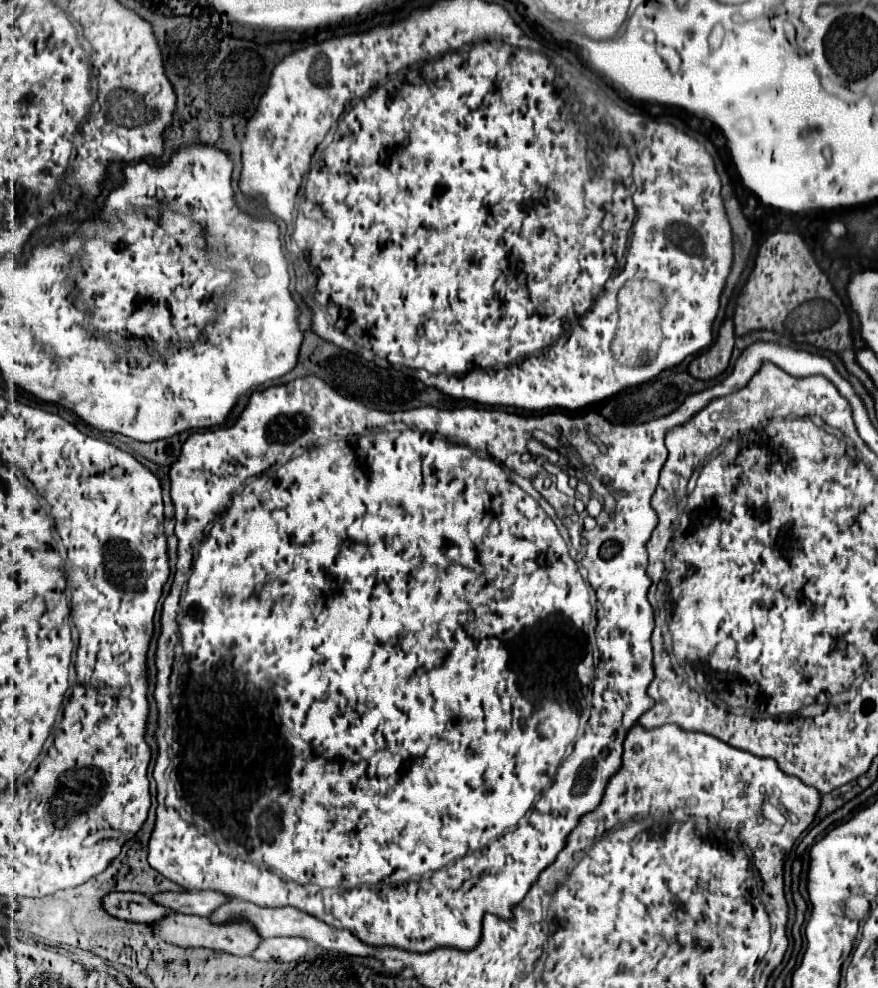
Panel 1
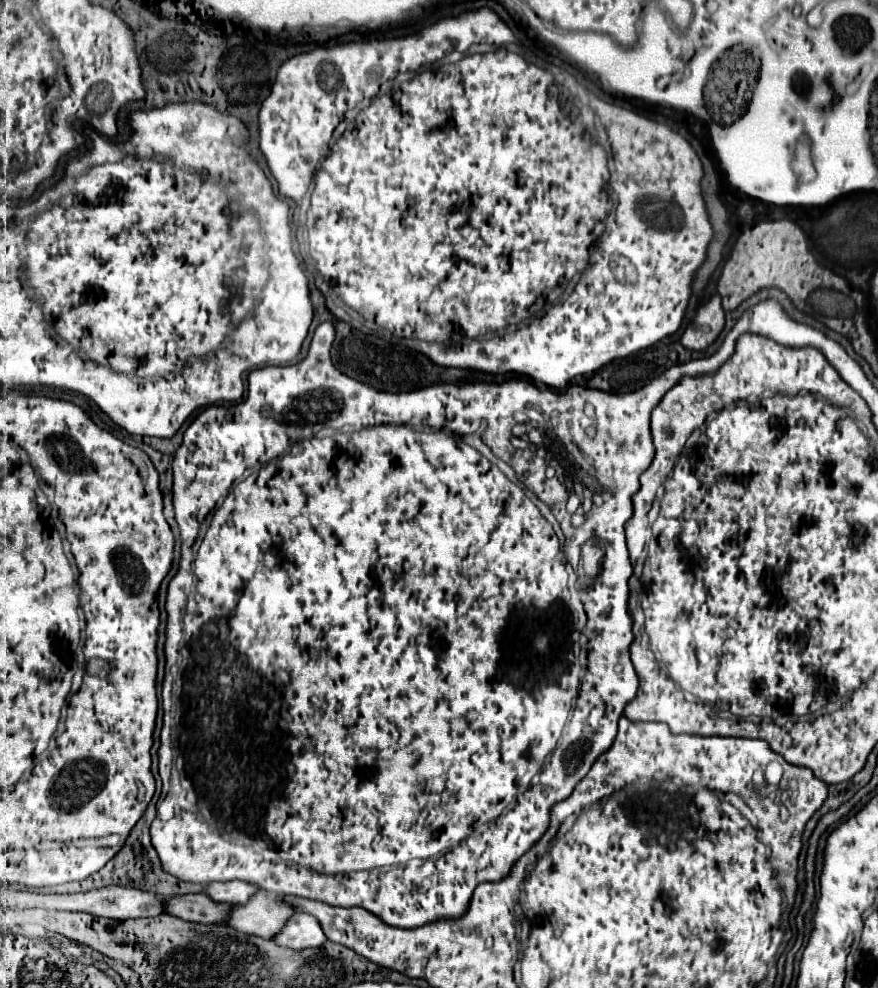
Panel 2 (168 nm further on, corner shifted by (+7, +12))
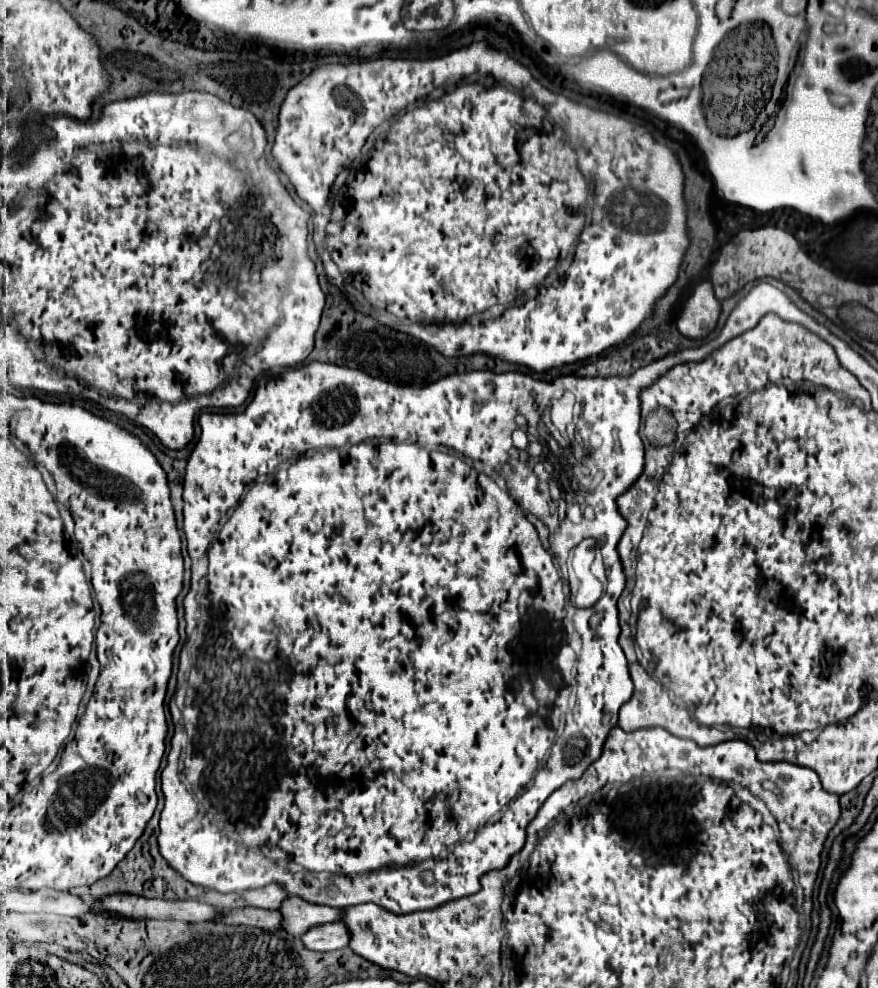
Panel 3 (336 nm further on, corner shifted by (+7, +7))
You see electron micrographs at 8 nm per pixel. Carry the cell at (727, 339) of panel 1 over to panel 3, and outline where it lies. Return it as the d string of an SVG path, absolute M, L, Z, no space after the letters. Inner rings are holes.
M702 281L694 287L690 299L684 303L684 309L676 321L678 331L688 339L708 337L720 317L720 301L714 297L710 281Z

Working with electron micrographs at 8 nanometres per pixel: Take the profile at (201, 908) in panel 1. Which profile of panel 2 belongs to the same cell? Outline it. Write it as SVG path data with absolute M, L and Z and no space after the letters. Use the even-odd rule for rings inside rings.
M232 880L232 882L212 882L206 886L206 894L216 900L216 902L228 902L228 904L246 904L250 896L254 896L260 888L242 882L242 880Z

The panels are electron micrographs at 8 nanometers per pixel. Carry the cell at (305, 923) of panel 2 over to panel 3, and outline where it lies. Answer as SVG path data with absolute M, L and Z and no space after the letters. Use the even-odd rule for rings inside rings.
M336 921L326 925L314 925L300 939L310 951L328 953L328 951L346 947L350 941L350 935L348 935L348 929L340 921Z

